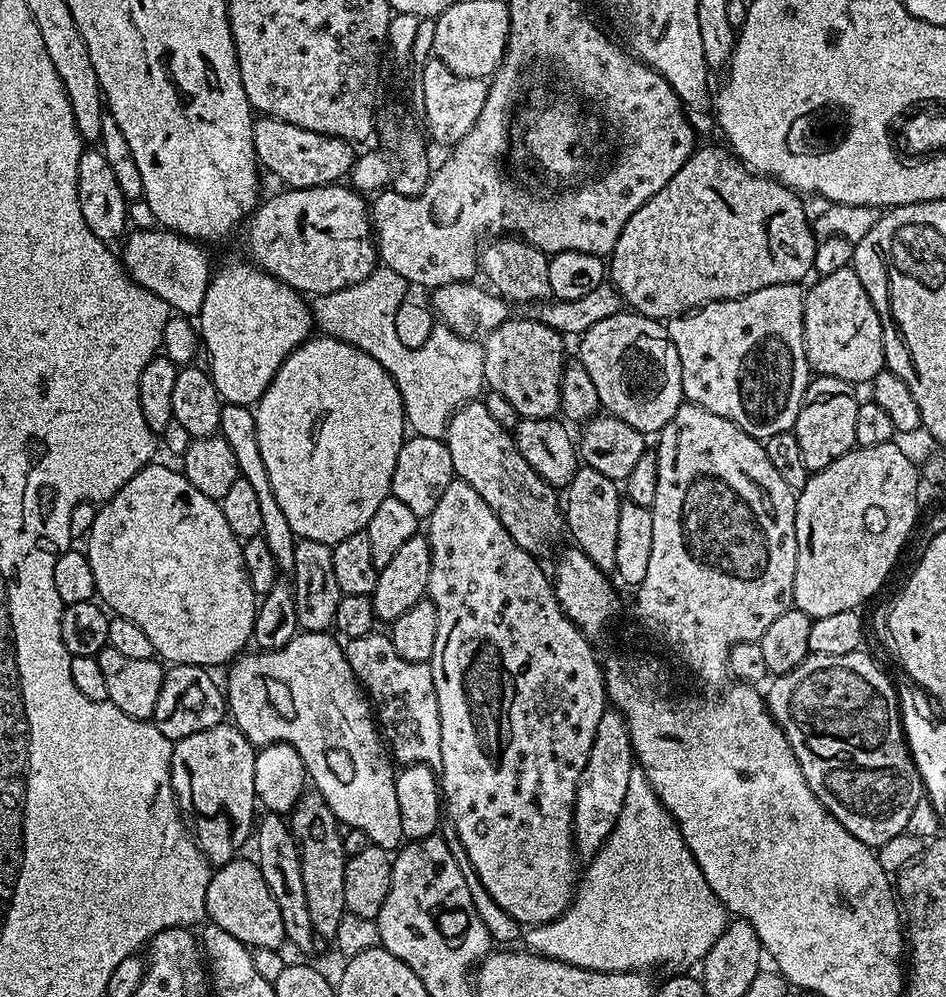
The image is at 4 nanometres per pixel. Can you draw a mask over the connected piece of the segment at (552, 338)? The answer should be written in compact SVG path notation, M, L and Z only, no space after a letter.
M509 318L483 341L485 385L502 394L521 418L555 417L560 412L560 375L566 359L564 340L561 333L540 320Z

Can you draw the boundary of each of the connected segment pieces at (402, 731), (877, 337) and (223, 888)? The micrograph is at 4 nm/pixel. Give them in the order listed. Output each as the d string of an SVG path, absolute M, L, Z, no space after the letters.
M373 630L362 638L354 638L343 645L346 658L350 662L350 670L360 681L375 713L379 731L386 741L387 751L397 765L425 764L433 770L439 769L442 762L442 730L438 718L438 698L434 694L434 678L428 664L410 662L394 650L391 635Z
M850 266L821 275L816 281L817 284L804 293L804 349L808 367L813 373L842 378L853 386L867 385L886 368L884 331L878 310L874 310L862 282L858 282L858 274Z
M237 858L229 864L219 865L208 883L206 906L206 916L211 923L222 926L226 934L234 934L234 938L238 938L251 949L279 949L285 943L278 902L274 902L274 894L270 894L266 878L262 878L262 870L255 859Z

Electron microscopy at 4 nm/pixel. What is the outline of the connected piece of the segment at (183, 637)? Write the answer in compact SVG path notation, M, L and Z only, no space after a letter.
M153 462L138 470L118 494L99 505L86 537L86 555L90 570L94 570L96 596L105 609L130 618L134 626L139 626L149 636L161 661L169 665L197 664L212 670L215 664L227 665L237 659L249 647L258 597L246 574L242 541L230 530L219 503L191 487L183 471L175 472L160 463Z

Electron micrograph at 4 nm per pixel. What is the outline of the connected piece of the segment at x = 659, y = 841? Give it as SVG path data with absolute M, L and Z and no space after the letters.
M639 766L633 767L630 774L630 786L626 790L626 802L622 802L622 814L618 814L618 822L614 826L614 830L608 835L606 843L597 850L595 856L587 861L587 864L588 869L585 872L583 869L568 909L557 920L551 920L548 924L537 924L529 927L523 933L522 944L527 951L533 952L545 960L557 960L560 963L569 964L571 968L585 968L587 972L640 974L648 970L644 968L652 968L655 964L669 964L672 970L680 970L683 969L680 968L683 964L699 965L703 961L704 955L710 950L710 946L714 946L714 942L718 942L718 938L730 923L730 916L724 903L714 894L714 890L708 888L706 878L702 878L702 870L694 862L694 858L680 833L680 827L676 824L676 819L666 810L666 806L662 806L658 794L654 794L646 774Z

